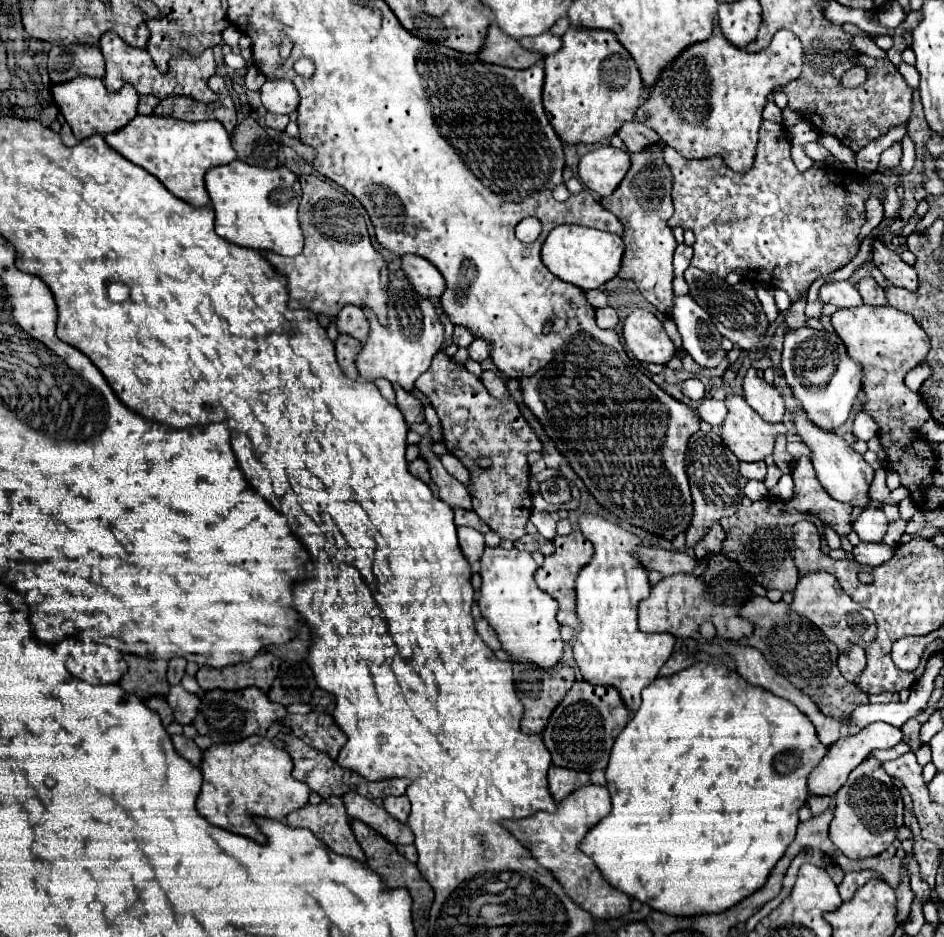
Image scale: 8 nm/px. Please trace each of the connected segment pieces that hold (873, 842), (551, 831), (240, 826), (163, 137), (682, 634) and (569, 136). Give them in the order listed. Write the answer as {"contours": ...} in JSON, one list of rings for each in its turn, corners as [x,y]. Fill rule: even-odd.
{"contours":[[[[868,758],[856,766],[846,784],[838,790],[834,820],[830,824],[830,840],[836,842],[840,852],[848,858],[866,858],[884,852],[904,824],[902,790],[894,786],[892,778],[880,768],[880,760]]],[[[586,784],[586,786],[578,788],[576,792],[572,792],[568,798],[564,798],[558,804],[558,810],[554,814],[536,812],[528,818],[504,820],[504,826],[524,846],[528,846],[532,856],[544,868],[552,870],[552,874],[556,876],[556,880],[560,880],[560,884],[564,886],[568,896],[576,904],[580,904],[586,912],[590,912],[594,918],[622,918],[630,912],[630,902],[632,900],[624,892],[610,886],[608,880],[604,880],[598,866],[594,864],[594,860],[578,848],[580,842],[584,840],[584,836],[588,834],[588,830],[594,828],[606,814],[610,814],[608,788],[598,786],[598,784]]],[[[250,736],[232,744],[212,744],[202,752],[200,772],[204,776],[202,790],[196,798],[198,812],[214,826],[228,832],[266,842],[248,816],[264,816],[284,820],[288,812],[308,804],[310,788],[292,778],[292,758],[286,750],[276,748],[262,736]]],[[[138,114],[118,132],[104,134],[104,140],[108,142],[110,148],[120,152],[124,158],[154,174],[174,196],[186,200],[192,206],[210,204],[208,192],[204,188],[206,170],[212,166],[228,164],[236,158],[236,152],[232,150],[230,144],[230,136],[218,120],[184,122],[172,116]]],[[[712,554],[708,560],[708,570],[702,576],[692,574],[672,574],[664,576],[658,584],[652,586],[652,592],[646,600],[638,604],[638,620],[642,632],[668,632],[676,638],[696,638],[698,626],[702,622],[712,622],[718,630],[718,636],[728,640],[748,638],[754,630],[754,624],[740,616],[740,606],[754,596],[752,584],[754,576],[742,574],[742,568],[736,560],[730,560],[724,554]]],[[[570,26],[562,48],[544,58],[544,108],[556,134],[566,144],[594,144],[612,136],[620,124],[632,120],[642,104],[644,84],[630,52],[610,30]]]]}

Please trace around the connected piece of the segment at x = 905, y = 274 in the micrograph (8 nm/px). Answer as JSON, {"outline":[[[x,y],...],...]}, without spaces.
{"outline":[[[880,238],[872,240],[872,262],[880,268],[880,272],[896,286],[916,290],[916,270],[902,262],[900,256],[894,250],[888,250],[886,244],[882,244]]]}

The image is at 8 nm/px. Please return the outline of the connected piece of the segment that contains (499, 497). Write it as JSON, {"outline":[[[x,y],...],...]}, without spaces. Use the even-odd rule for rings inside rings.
{"outline":[[[440,348],[436,352],[432,366],[416,380],[414,386],[428,396],[434,406],[448,452],[452,452],[470,470],[472,484],[468,486],[468,492],[472,492],[474,512],[502,540],[514,542],[526,534],[524,524],[530,518],[532,504],[532,496],[528,492],[530,466],[526,456],[530,452],[542,452],[544,444],[532,426],[522,418],[514,400],[502,402],[490,396],[482,380],[470,374],[454,358],[446,356],[444,350],[446,348]],[[482,458],[490,458],[490,468],[482,468],[478,464]]]}

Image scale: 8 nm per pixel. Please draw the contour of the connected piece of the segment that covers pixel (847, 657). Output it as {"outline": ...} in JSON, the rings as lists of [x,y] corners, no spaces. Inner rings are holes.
{"outline":[[[854,644],[850,648],[850,652],[840,652],[838,658],[838,670],[842,672],[842,676],[850,682],[856,682],[856,676],[860,672],[860,668],[864,668],[864,650],[860,650],[858,644]]]}

